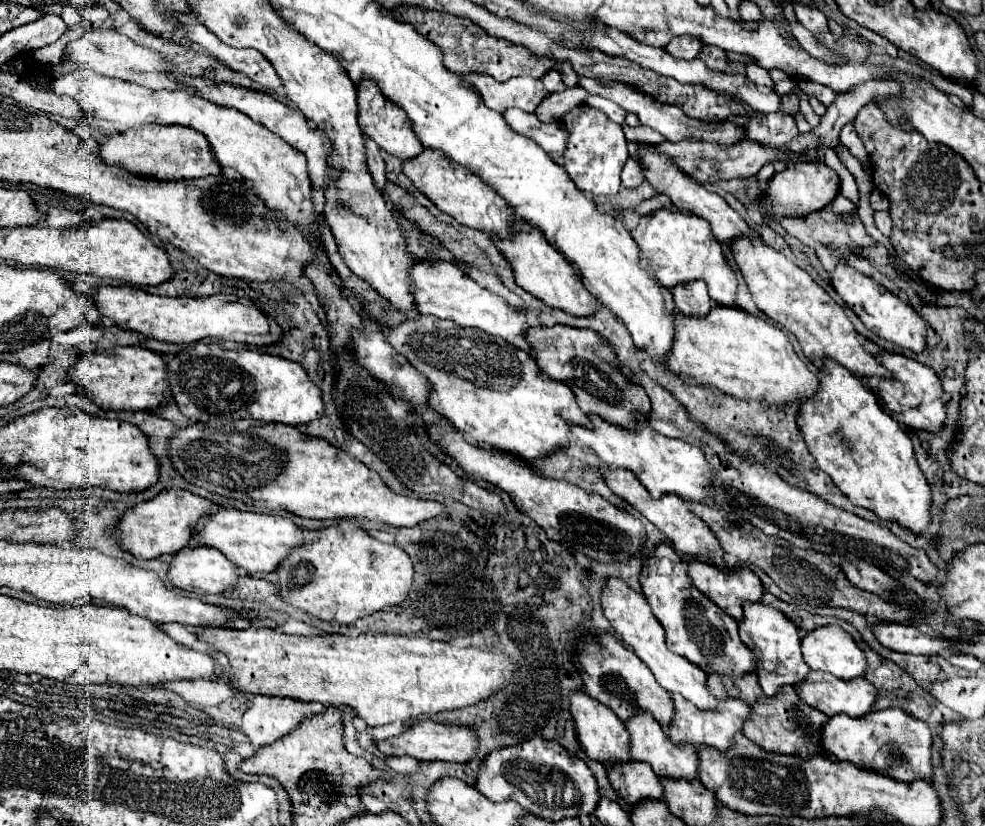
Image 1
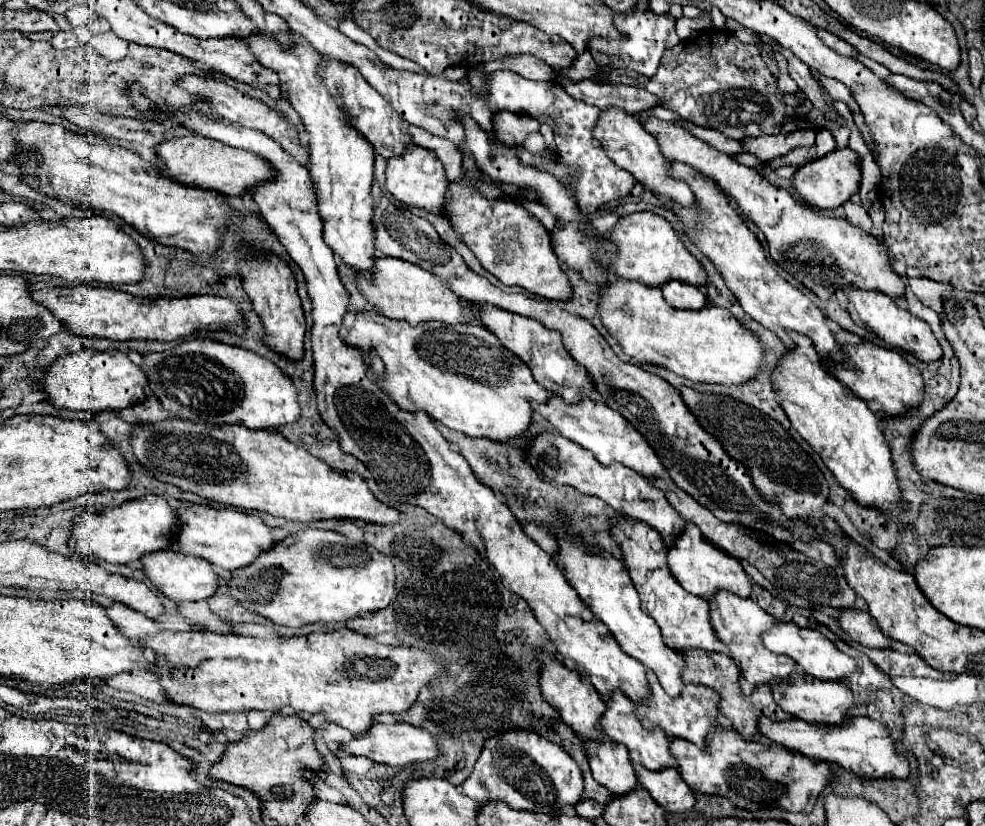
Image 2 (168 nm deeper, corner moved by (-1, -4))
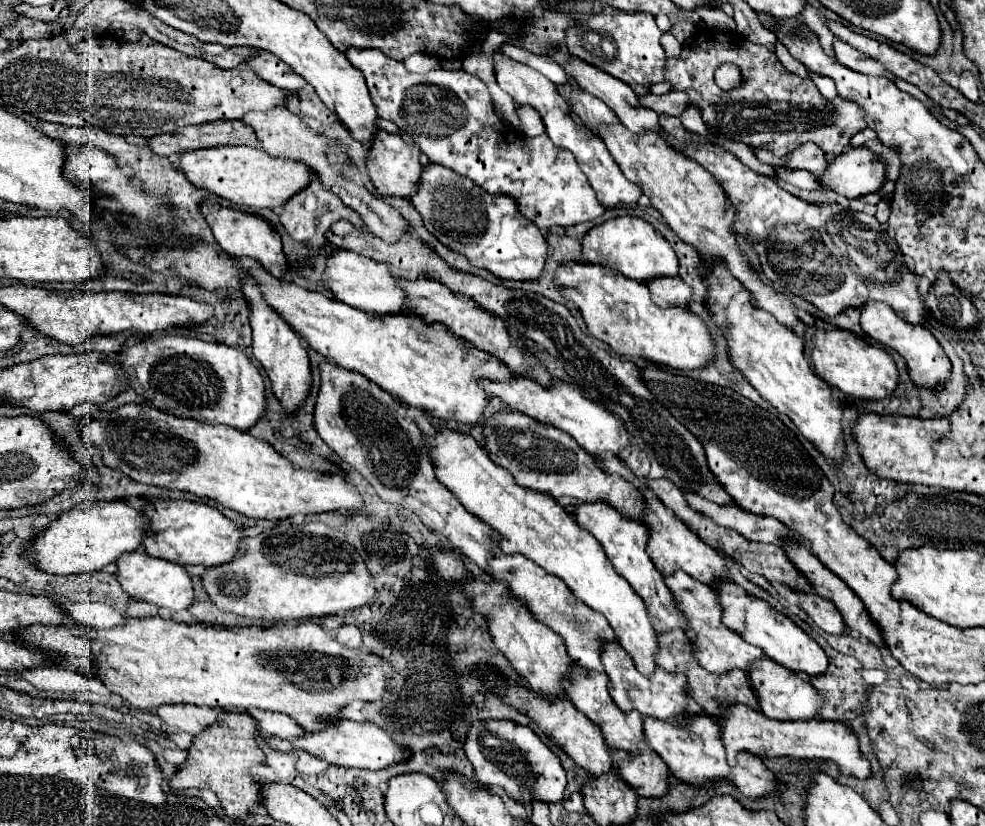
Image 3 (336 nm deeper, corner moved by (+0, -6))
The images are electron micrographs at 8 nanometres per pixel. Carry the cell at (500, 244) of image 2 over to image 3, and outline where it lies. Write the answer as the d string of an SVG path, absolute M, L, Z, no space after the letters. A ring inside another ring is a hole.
M435 163L423 167L417 193L409 197L415 211L423 217L423 225L449 249L463 253L471 265L491 271L499 279L537 279L547 257L543 233L519 215L515 199L507 195L491 195L471 179L457 175Z

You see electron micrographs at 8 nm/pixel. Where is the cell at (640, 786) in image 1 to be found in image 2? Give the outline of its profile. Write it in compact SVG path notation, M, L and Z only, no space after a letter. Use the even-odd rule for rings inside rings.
M584 741L584 745L594 779L610 789L612 795L620 797L638 787L638 777L624 745L612 741L606 741L604 745L592 745Z

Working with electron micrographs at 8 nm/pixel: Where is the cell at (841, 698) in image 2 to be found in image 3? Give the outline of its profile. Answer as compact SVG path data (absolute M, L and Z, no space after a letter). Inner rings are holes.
M759 659L755 663L751 663L749 667L749 683L751 689L755 691L757 703L761 707L761 713L769 719L781 719L781 721L809 721L815 719L819 709L823 707L823 697L811 687L807 685L797 673L785 671L785 667L777 665L771 659Z

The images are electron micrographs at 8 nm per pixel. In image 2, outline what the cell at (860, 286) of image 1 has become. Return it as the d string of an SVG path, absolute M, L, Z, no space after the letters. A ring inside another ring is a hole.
M850 287L848 313L858 327L874 331L884 343L900 347L900 349L912 353L914 357L918 357L920 361L928 363L928 361L942 357L942 349L940 349L930 325L926 321L914 317L910 311L898 307L888 295L884 295L880 291L866 291L866 289L858 289L858 287Z

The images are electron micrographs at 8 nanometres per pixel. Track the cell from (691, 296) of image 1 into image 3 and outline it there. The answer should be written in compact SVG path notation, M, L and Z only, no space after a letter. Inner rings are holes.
M657 277L647 283L647 289L651 293L651 301L657 307L677 305L687 307L691 301L691 287L683 283L679 277Z

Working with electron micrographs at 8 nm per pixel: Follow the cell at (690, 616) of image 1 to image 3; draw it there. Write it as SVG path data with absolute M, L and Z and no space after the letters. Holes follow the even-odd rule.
M599 501L597 503L581 503L577 507L565 507L565 511L569 515L573 515L575 523L581 529L591 533L603 545L615 571L637 591L639 597L643 597L647 613L649 613L649 621L653 623L655 631L671 631L675 627L687 629L687 619L683 619L683 613L673 607L671 591L667 591L667 585L663 583L663 575L655 569L653 561L649 559L649 555L645 551L647 529L641 521L625 517L619 511L615 511L615 507L611 507L607 503L599 503Z

